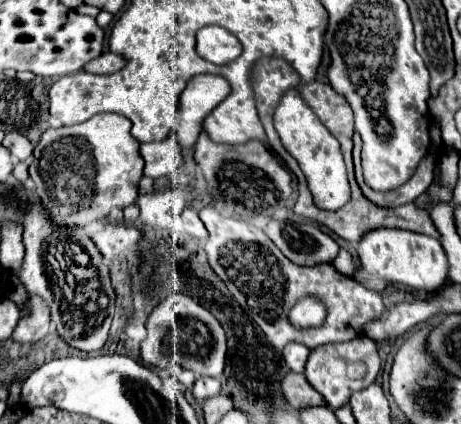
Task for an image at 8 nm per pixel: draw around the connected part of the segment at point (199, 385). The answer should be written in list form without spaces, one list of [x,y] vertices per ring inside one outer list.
[[[199,376],[193,384],[193,396],[197,398],[197,402],[203,402],[209,396],[217,396],[219,394],[219,380],[217,378],[207,378],[207,376]]]

